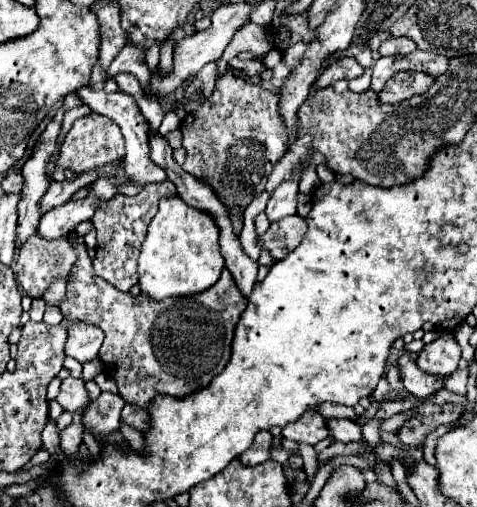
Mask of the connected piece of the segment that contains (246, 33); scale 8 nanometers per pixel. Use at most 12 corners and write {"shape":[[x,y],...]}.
{"shape":[[248,22],[235,33],[216,76],[224,76],[228,62],[240,52],[264,56],[274,37],[264,27]]}

